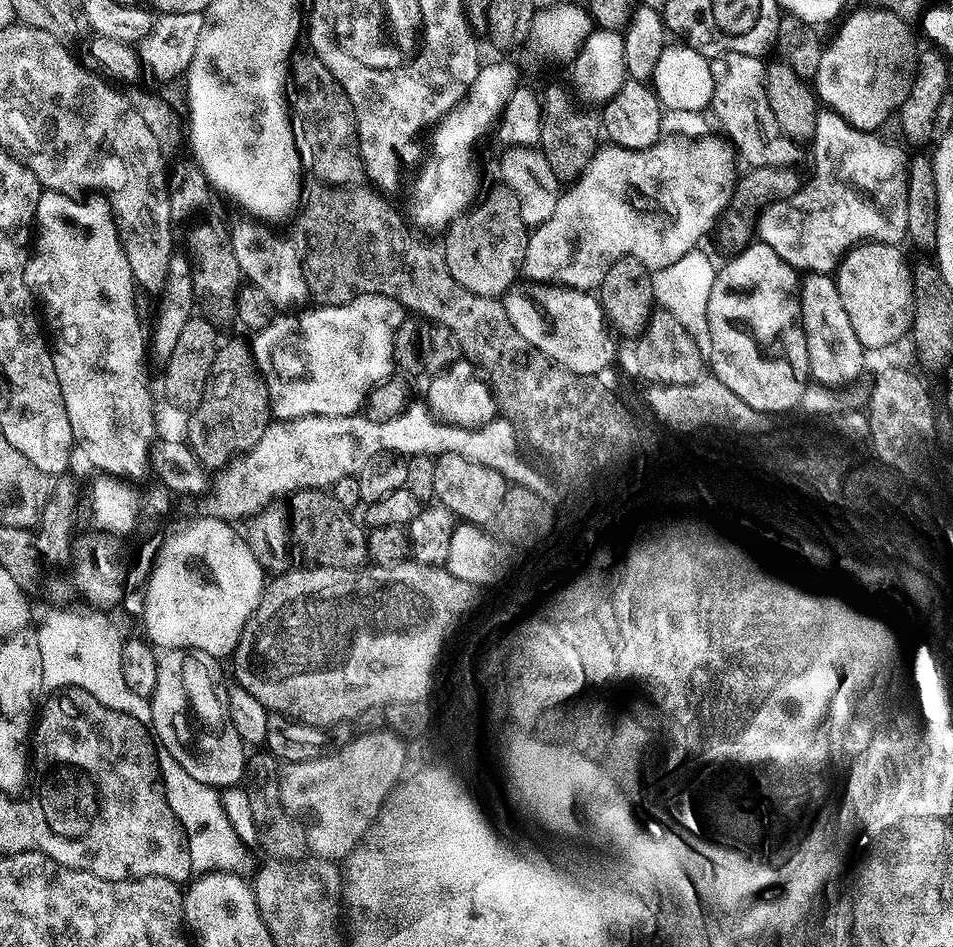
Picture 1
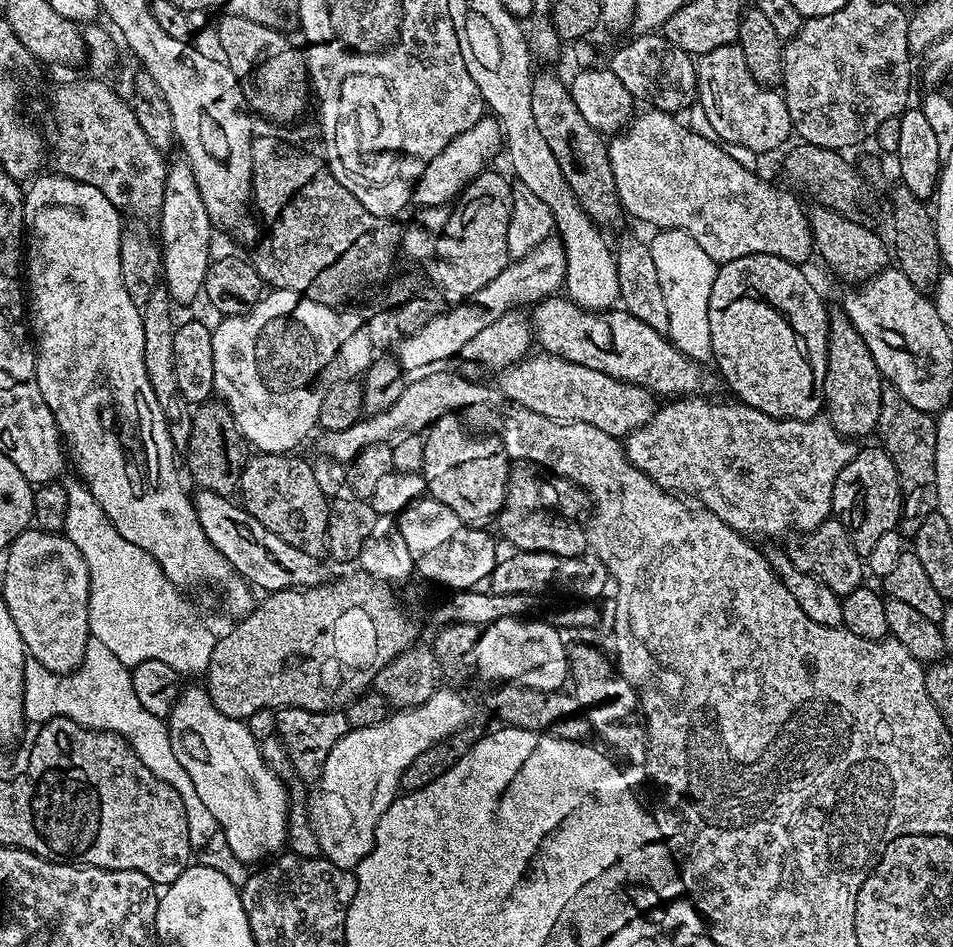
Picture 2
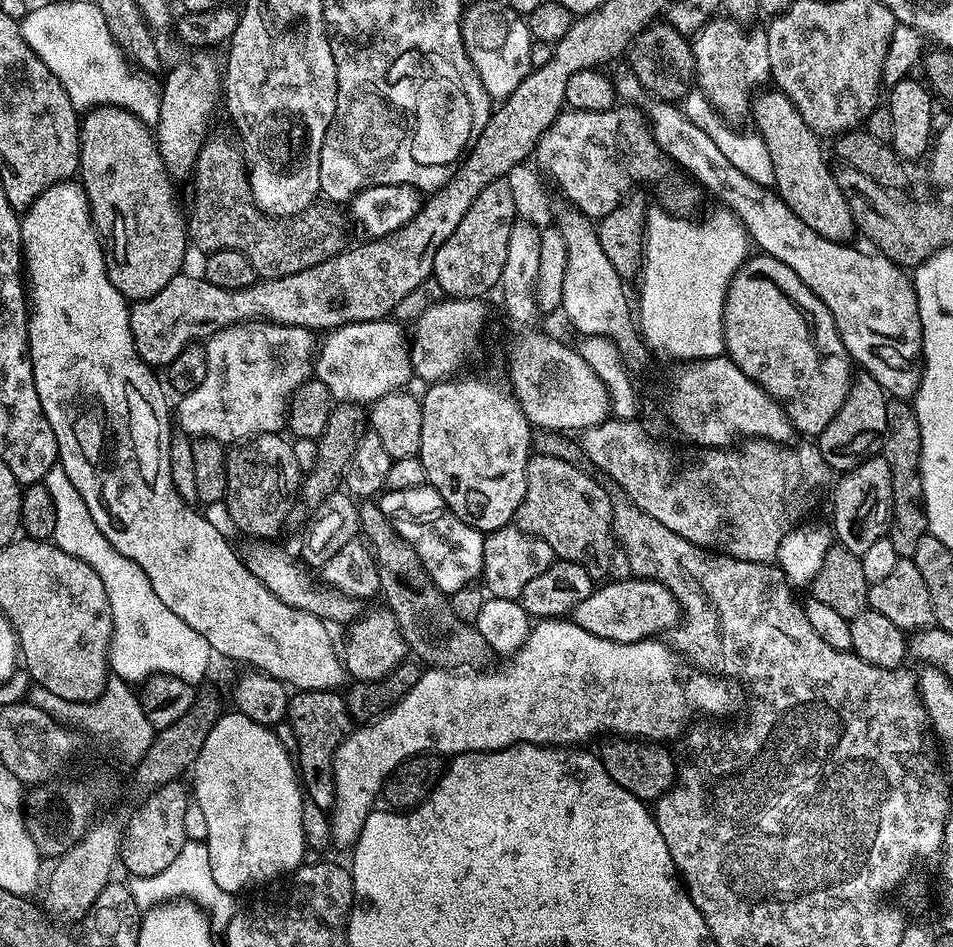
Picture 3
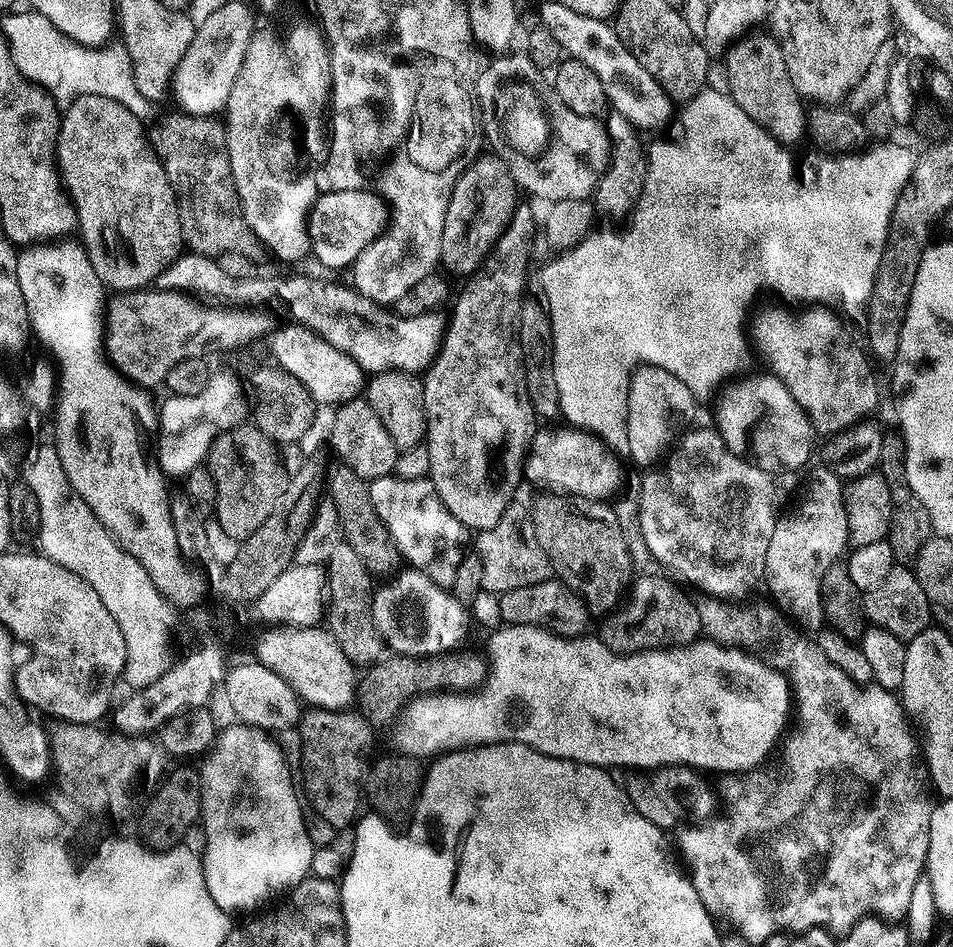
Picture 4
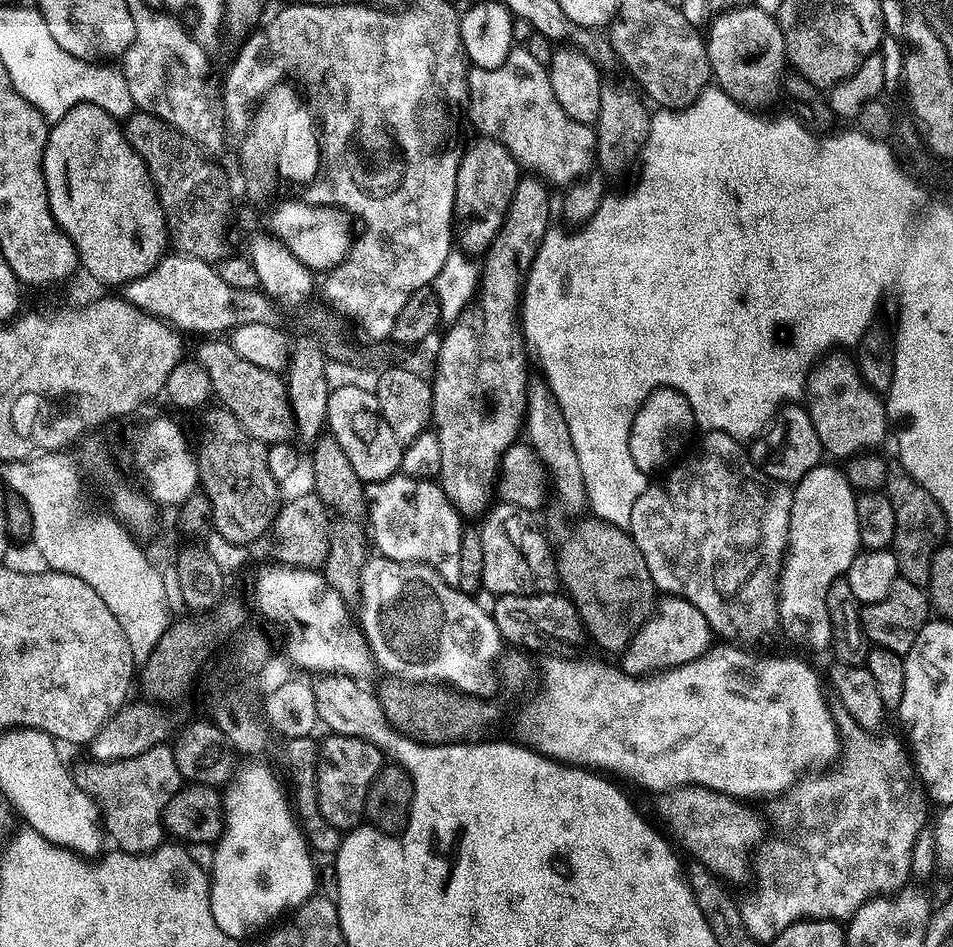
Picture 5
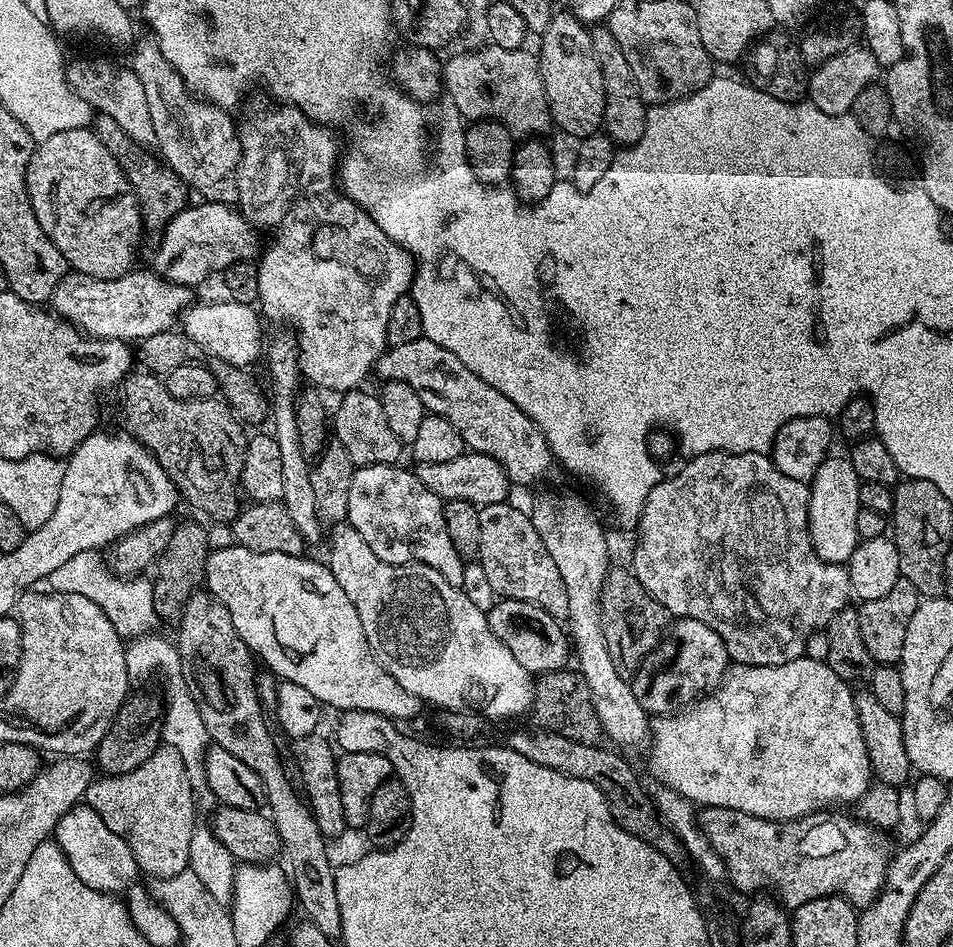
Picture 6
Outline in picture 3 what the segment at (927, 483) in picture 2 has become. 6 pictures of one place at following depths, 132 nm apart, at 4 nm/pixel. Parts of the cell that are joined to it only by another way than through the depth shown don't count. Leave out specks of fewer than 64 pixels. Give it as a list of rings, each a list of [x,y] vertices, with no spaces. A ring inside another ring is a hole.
[[[888,400],[886,406],[888,430],[884,433],[882,455],[890,466],[892,479],[892,522],[888,530],[894,550],[902,558],[910,558],[918,550],[918,538],[929,535],[928,519],[924,509],[924,491],[920,481],[920,447],[922,434],[918,426],[916,409],[908,400]]]

